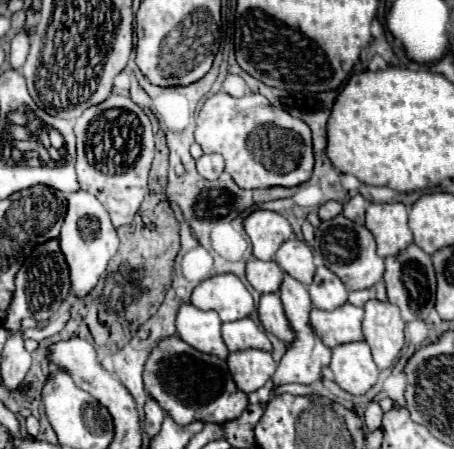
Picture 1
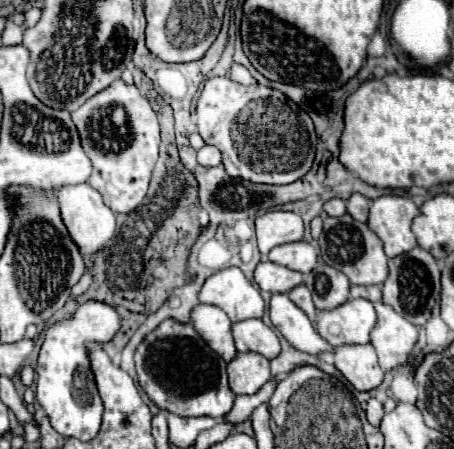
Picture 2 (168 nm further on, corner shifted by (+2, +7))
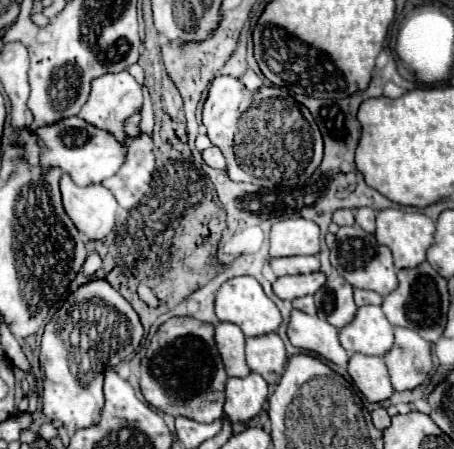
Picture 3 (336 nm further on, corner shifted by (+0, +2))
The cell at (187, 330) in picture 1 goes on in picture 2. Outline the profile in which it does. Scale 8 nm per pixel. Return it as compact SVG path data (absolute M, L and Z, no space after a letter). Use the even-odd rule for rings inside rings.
M200 304L192 312L192 326L206 340L206 344L210 344L210 348L214 348L214 352L220 358L224 358L226 362L236 358L238 350L234 346L234 338L232 338L232 330L230 330L232 322L226 316L226 312L222 312L220 308L214 308L210 304Z

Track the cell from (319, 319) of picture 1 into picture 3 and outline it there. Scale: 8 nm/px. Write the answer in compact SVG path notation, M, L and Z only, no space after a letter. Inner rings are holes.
M376 305L358 307L356 317L338 333L340 345L344 345L348 353L356 351L362 355L384 355L394 343L392 325Z

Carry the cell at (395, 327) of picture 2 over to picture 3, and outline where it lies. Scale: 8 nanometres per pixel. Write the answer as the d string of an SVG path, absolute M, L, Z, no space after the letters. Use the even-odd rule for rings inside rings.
M394 327L394 345L384 355L384 363L396 391L414 389L432 371L430 343L412 329Z

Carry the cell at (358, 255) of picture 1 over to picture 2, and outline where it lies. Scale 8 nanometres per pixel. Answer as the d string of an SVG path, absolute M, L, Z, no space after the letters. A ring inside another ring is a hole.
M350 214L324 220L324 234L320 238L322 260L332 268L338 268L348 276L352 284L382 284L388 278L388 256L382 250L382 240L362 222L356 222ZM364 236L364 250L362 250Z

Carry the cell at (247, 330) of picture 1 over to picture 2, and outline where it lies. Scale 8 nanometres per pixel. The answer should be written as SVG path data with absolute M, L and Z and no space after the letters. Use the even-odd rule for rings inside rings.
M244 320L232 324L232 334L238 352L256 352L268 360L280 354L280 340L276 332L262 320Z

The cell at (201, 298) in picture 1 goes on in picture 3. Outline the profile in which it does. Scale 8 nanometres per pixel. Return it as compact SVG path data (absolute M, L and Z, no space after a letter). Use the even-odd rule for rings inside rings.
M242 275L242 277L232 277L232 279L228 279L228 281L216 291L214 311L216 311L216 317L218 317L220 321L236 323L246 337L264 335L264 333L276 331L278 325L280 325L280 321L282 321L278 307L274 305L272 299L266 297L266 293L262 291L262 285L260 285L254 277L244 277L244 275Z

